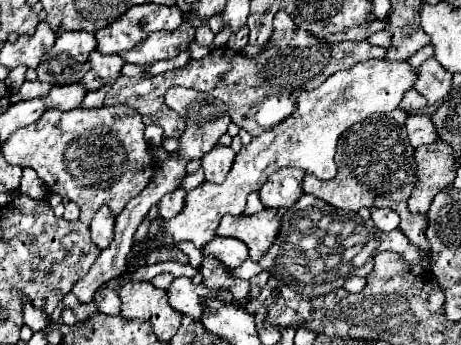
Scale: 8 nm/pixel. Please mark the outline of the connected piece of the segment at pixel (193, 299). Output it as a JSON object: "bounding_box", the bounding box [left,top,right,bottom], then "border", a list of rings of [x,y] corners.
{"bounding_box":[170,277,232,321],"border":[[[176,277],[170,283],[170,305],[176,311],[194,317],[196,321],[200,321],[202,317],[202,297],[222,297],[224,301],[232,301],[232,295],[222,291],[214,293],[204,285],[194,285],[188,277]]]}

